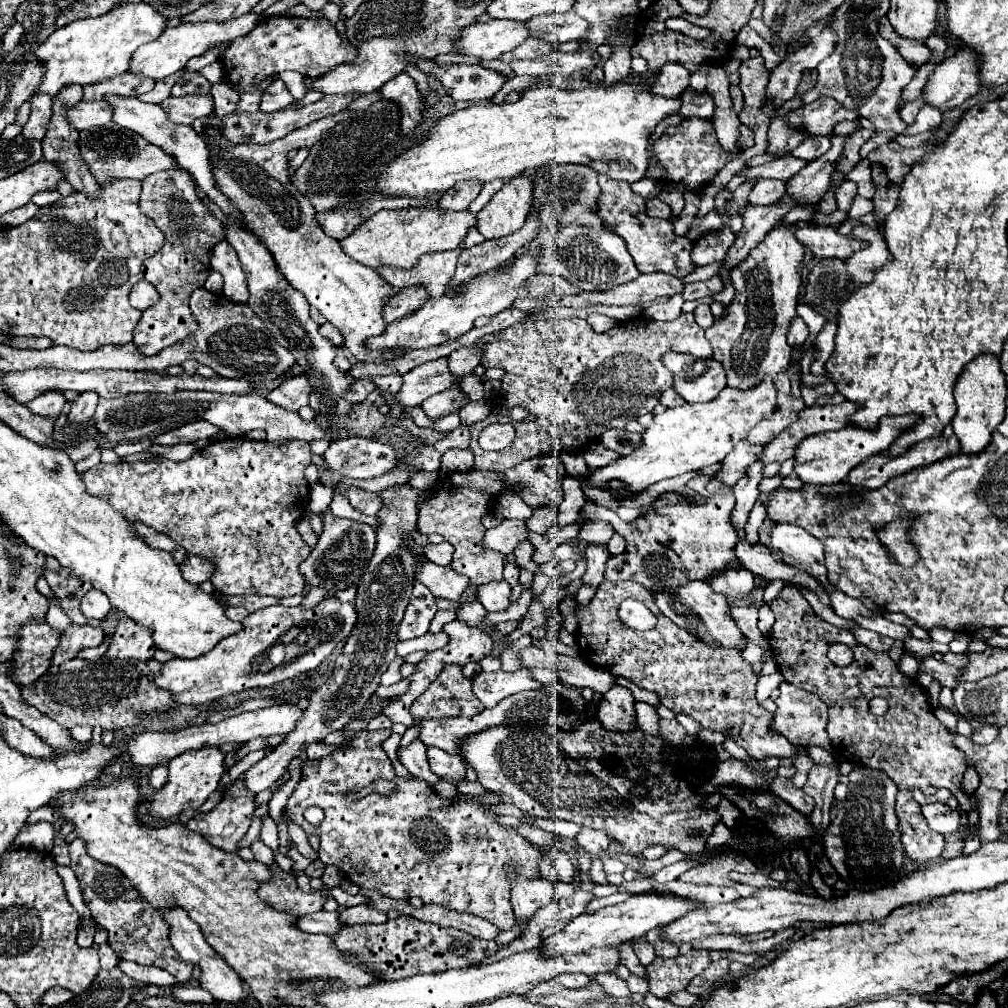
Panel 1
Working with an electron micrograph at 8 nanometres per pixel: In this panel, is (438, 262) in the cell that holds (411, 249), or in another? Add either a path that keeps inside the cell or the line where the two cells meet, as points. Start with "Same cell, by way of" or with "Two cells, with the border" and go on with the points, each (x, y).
Two cells, with the border (376, 269), (381, 265), (408, 269), (417, 264), (421, 255), (460, 249)

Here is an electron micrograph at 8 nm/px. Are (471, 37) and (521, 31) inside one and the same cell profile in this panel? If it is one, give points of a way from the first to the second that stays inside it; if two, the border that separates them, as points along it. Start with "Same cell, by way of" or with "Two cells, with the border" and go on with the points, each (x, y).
Same cell, by way of (475, 41)

